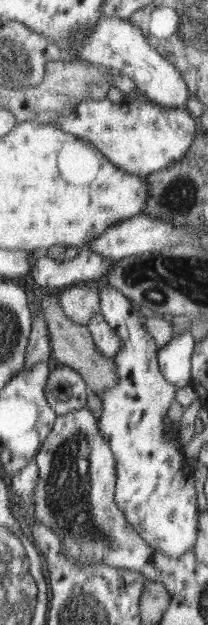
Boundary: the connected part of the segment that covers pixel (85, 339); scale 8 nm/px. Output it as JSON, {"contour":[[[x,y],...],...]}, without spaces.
{"contour":[[[58,293],[42,295],[41,307],[47,320],[52,348],[51,357],[54,363],[68,365],[71,369],[78,371],[86,380],[87,389],[95,396],[101,397],[104,391],[116,387],[119,375],[116,374],[115,358],[105,357],[99,352],[88,326],[76,323],[74,319],[67,317],[66,311],[60,306]]]}

